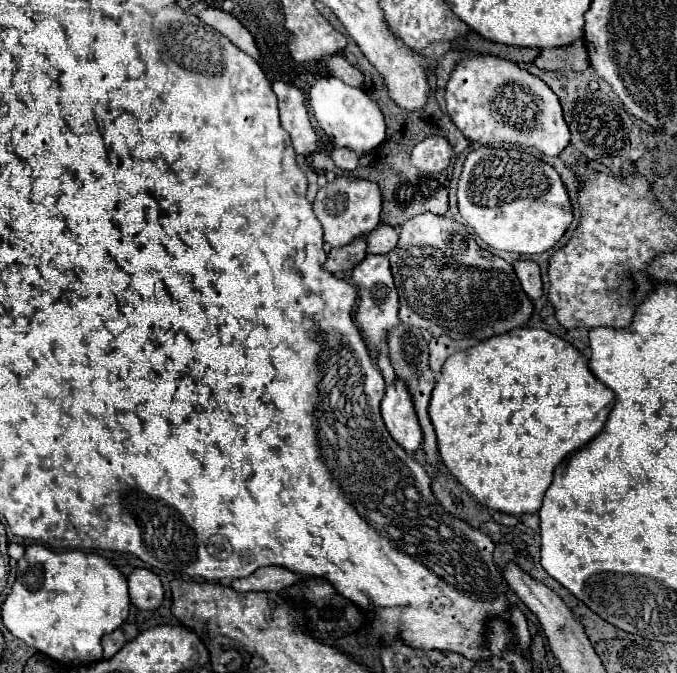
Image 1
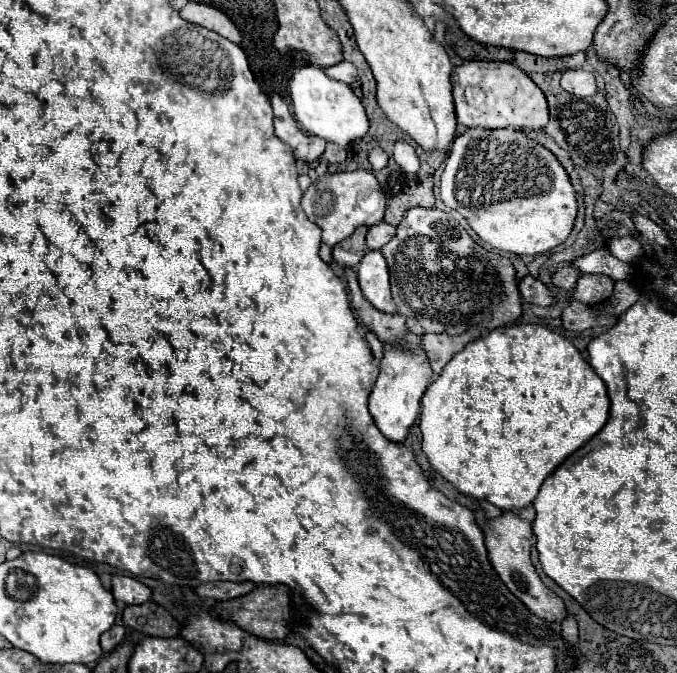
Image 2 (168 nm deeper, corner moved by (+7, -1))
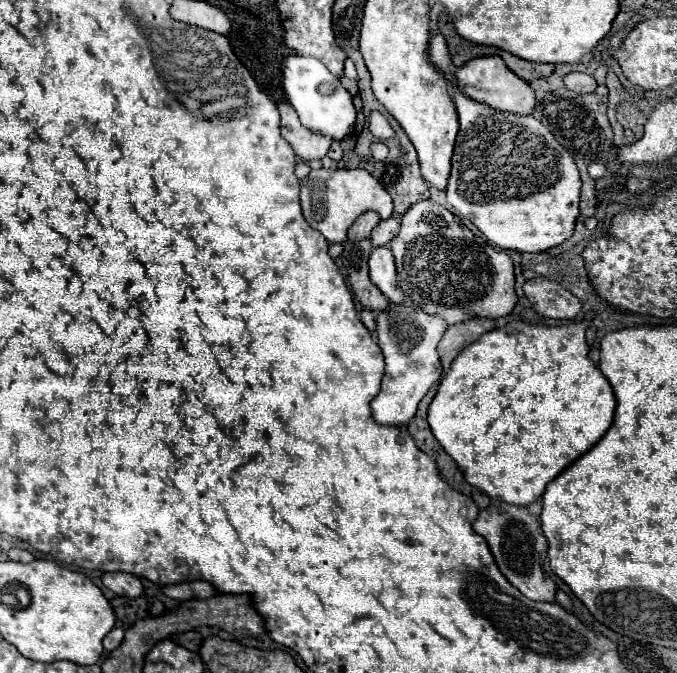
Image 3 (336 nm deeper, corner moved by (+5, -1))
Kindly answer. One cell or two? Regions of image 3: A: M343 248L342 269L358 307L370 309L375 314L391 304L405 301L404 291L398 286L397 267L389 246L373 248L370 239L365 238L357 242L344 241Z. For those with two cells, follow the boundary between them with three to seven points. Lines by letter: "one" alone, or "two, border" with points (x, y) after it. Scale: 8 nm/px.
A: two, border (373, 248), (367, 260), (369, 278), (390, 304)

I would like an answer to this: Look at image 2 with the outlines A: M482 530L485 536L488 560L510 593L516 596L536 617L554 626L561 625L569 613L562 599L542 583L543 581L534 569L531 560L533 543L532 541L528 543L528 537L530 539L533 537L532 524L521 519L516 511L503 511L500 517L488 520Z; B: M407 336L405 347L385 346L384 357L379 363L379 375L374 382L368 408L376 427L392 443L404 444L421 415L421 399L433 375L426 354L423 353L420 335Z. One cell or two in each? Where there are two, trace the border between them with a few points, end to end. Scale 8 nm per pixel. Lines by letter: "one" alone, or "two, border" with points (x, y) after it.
A: one
B: one

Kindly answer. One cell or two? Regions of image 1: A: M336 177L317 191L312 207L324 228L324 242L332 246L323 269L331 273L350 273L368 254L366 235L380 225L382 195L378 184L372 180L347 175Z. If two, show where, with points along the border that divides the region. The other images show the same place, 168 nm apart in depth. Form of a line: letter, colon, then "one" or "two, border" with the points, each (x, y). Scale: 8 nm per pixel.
A: two, border (365, 235), (358, 235), (345, 245), (332, 248)

